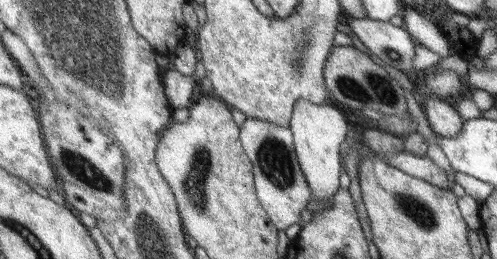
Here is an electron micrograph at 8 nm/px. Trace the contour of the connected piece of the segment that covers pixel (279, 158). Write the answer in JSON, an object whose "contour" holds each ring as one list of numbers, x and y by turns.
{"contour":[[247,119,241,128,240,137,247,156,251,158,259,200,276,228,286,231,292,224,302,222,303,210,311,201,312,194,302,166,298,164,294,134,289,127,256,119]]}

